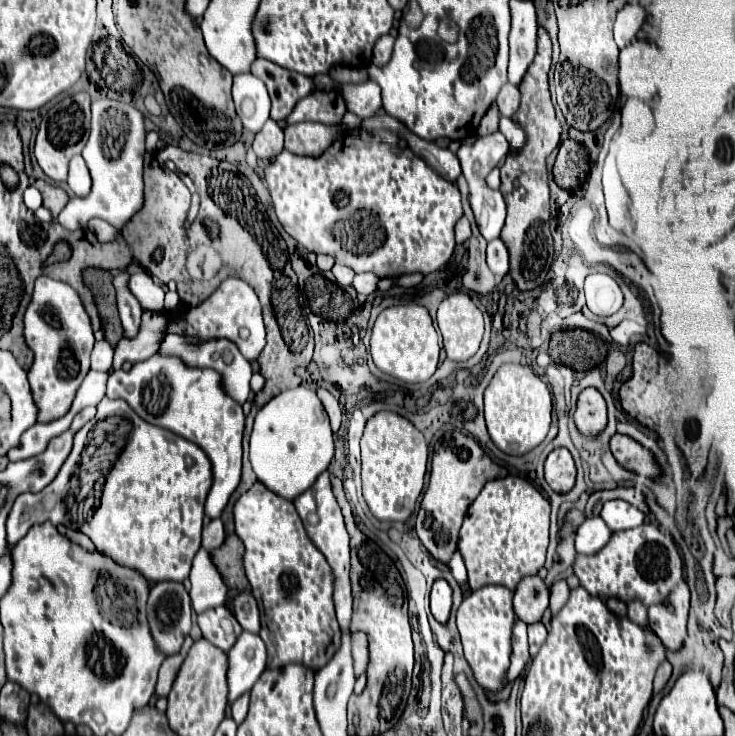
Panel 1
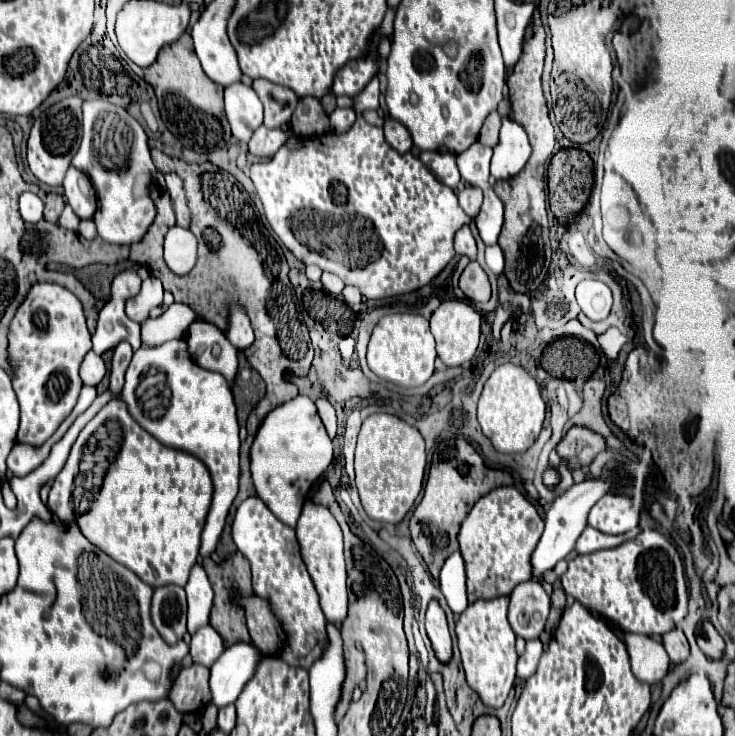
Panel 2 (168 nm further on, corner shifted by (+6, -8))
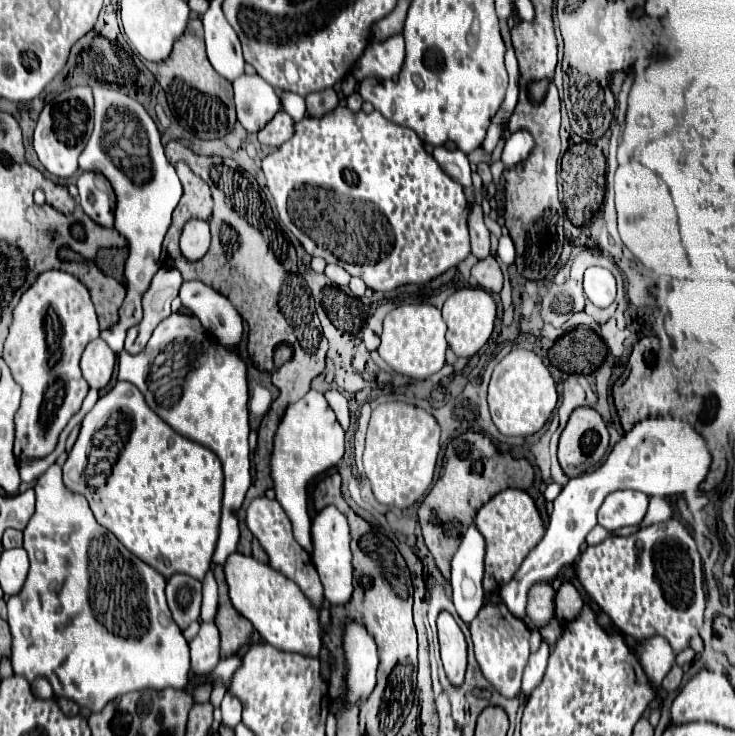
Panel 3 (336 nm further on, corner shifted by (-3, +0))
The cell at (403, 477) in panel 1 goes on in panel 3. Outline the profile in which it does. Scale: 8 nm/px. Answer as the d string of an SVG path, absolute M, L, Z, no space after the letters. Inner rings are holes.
M381 403L373 409L363 451L365 475L379 503L407 509L425 495L433 482L439 455L439 425L427 411L407 403Z

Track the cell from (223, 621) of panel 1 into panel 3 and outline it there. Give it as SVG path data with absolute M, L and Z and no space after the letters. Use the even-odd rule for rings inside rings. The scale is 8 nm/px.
M201 623L191 647L191 671L197 675L209 675L219 663L219 629L215 623Z

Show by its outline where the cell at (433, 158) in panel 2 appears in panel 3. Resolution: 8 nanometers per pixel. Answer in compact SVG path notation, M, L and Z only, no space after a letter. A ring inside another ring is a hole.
M435 147L433 157L449 177L453 177L463 187L471 187L471 167L465 153L461 153L459 149L449 151L445 147Z

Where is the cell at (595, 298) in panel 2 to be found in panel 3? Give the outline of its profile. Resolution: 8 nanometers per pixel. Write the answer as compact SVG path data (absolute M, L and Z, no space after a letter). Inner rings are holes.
M589 267L585 271L583 287L589 301L597 307L609 307L615 301L615 295L617 295L615 277L611 275L611 271L603 267Z

